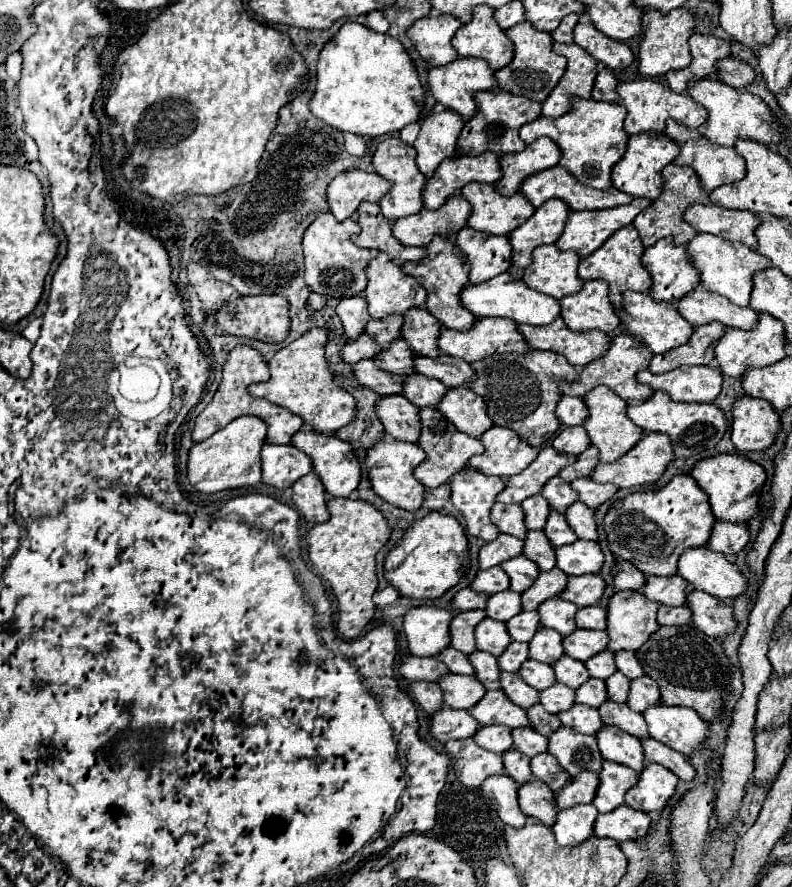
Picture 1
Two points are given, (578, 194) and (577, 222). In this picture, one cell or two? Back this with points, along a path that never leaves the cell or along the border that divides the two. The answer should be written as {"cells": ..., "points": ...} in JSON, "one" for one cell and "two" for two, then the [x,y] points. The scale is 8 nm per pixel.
{"cells":"two","points":[[570,211],[595,211],[616,208],[617,206],[630,204],[633,201],[634,197]]}

